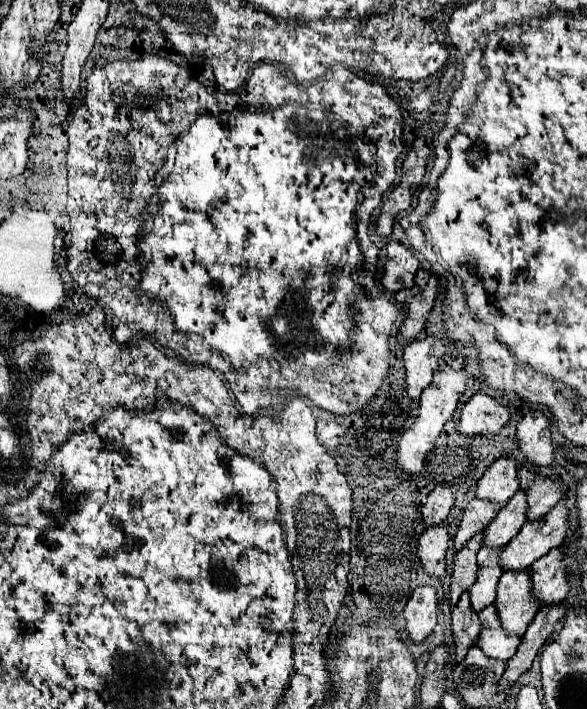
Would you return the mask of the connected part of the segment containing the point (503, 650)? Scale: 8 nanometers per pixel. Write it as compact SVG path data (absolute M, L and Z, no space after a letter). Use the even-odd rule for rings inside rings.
M494 604L486 606L486 610L482 610L478 616L482 620L482 636L478 638L476 646L480 646L490 658L500 658L504 662L510 660L516 654L522 636L504 630L498 618L498 608Z

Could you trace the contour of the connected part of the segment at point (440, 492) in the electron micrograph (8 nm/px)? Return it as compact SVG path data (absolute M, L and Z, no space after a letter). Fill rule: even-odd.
M440 484L428 494L426 504L422 506L422 518L428 526L442 524L442 520L448 516L452 506L454 506L454 494L452 494L450 486Z

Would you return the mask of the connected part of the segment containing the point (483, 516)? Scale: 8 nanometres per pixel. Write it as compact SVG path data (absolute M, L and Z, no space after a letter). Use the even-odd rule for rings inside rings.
M472 498L470 504L464 510L462 522L458 526L458 532L454 536L454 550L462 550L466 546L466 542L476 536L478 532L482 532L486 528L486 524L490 524L490 520L494 520L494 516L498 514L502 506L492 502L492 500L482 500L482 498Z

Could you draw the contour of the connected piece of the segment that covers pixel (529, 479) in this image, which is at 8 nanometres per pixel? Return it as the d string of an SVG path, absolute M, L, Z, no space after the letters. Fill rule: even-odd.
M526 466L518 468L520 488L528 494L528 520L534 520L538 516L544 516L558 500L564 496L564 484L560 478L550 478L544 474L536 474Z

